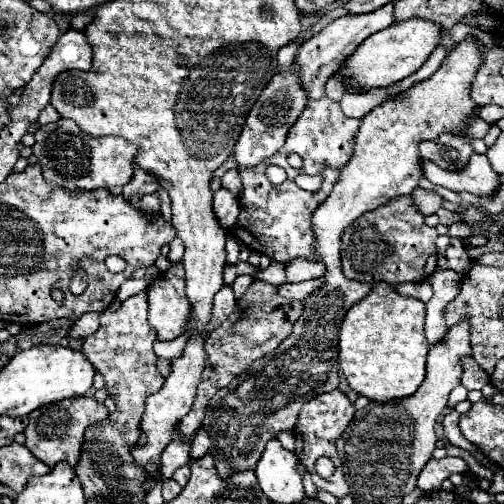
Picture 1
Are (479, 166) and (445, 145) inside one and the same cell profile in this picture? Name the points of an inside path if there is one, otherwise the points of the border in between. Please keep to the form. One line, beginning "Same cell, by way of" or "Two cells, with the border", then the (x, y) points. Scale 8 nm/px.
Two cells, with the border (423, 161), (429, 160), (431, 163), (437, 164), (440, 168), (443, 168), (443, 171), (459, 172), (462, 171), (469, 164), (470, 158), (475, 153)

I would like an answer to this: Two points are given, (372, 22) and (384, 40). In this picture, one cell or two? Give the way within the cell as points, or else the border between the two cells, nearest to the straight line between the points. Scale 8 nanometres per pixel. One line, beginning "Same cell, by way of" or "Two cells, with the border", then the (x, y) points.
Two cells, with the border (340, 70), (341, 65), (356, 51), (356, 48), (360, 47), (362, 42), (365, 42), (372, 34), (385, 30), (395, 21)

